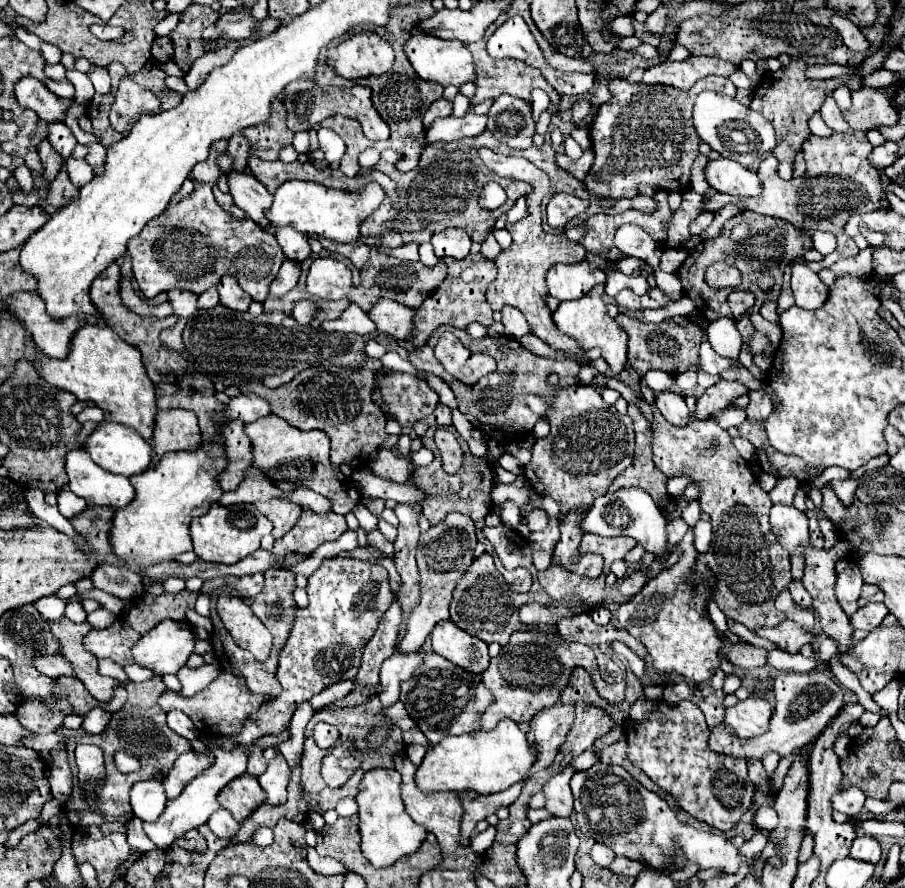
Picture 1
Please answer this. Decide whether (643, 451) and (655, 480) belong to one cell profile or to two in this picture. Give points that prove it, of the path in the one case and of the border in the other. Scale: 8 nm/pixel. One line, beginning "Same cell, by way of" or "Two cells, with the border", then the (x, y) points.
Same cell, by way of (649, 466)

